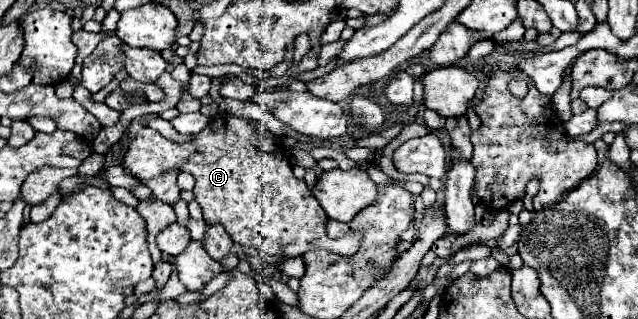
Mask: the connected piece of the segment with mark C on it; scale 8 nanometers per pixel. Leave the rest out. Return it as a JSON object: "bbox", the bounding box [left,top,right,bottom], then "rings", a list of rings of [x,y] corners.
{"bbox":[123,114,359,258],"rings":[[[219,114],[187,142],[167,140],[157,130],[145,126],[131,140],[123,156],[123,168],[143,180],[163,176],[171,170],[189,172],[195,178],[193,192],[203,208],[205,222],[221,224],[235,242],[253,246],[267,256],[287,254],[297,258],[313,248],[327,248],[341,256],[351,256],[359,250],[359,232],[351,232],[342,240],[327,238],[323,208],[307,184],[293,176],[291,160],[275,142],[273,134],[261,134],[253,118]]]}

